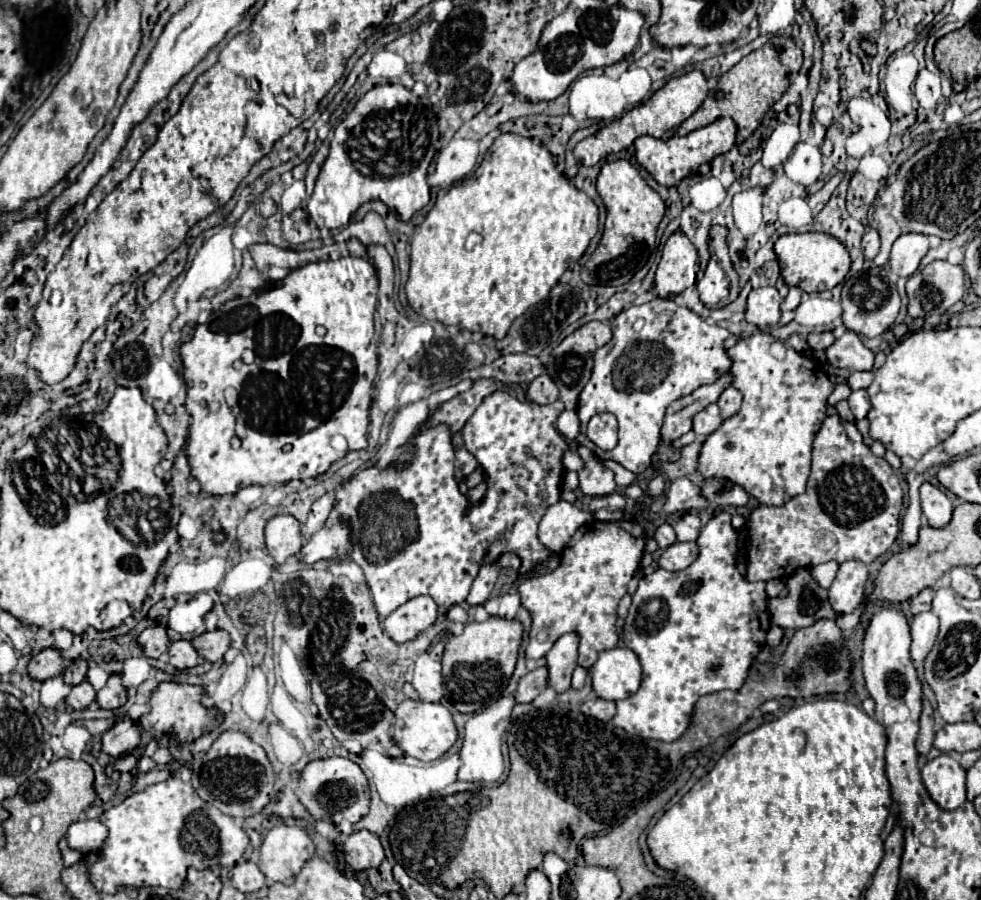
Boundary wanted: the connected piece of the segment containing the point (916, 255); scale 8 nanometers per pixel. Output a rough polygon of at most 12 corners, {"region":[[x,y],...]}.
{"region":[[902,234],[890,268],[912,276],[928,252],[928,236]]}

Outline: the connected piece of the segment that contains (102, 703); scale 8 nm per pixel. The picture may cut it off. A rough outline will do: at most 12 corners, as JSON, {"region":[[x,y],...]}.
{"region":[[118,674],[108,678],[96,694],[104,710],[116,710],[126,702],[126,688]]}

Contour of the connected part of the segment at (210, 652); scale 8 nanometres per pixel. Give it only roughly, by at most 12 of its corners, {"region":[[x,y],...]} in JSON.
{"region":[[226,630],[198,634],[192,640],[204,660],[218,662],[230,646]]}

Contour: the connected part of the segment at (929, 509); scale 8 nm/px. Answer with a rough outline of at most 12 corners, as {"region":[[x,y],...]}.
{"region":[[930,482],[920,486],[928,524],[944,528],[952,518],[950,498]]}

